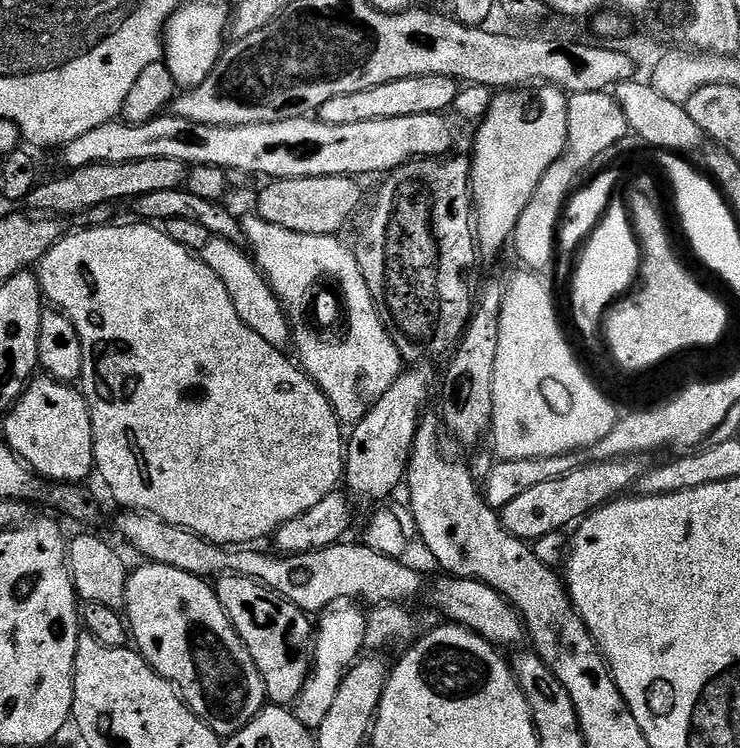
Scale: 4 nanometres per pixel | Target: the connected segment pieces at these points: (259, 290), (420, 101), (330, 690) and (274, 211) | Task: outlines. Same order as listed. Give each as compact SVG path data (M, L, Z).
M213 237L203 251L200 253L204 264L222 279L223 285L230 292L231 300L234 302L238 316L242 318L246 326L260 338L275 348L284 350L291 345L291 321L287 317L287 311L277 298L271 285L263 276L263 273L253 260L251 255L245 254L231 240L224 240L220 237Z
M419 76L418 78L402 78L394 82L386 82L382 86L374 86L370 90L358 90L358 94L341 94L339 98L330 98L326 106L322 106L318 118L330 126L350 126L350 122L374 122L378 118L406 118L406 114L444 114L448 107L457 103L462 91L461 85L451 76Z
M336 606L319 617L318 627L314 632L312 672L294 705L296 717L298 722L302 722L302 726L313 730L322 726L327 712L330 711L330 705L338 694L338 686L342 686L342 678L348 673L348 669L361 659L365 651L364 639L368 629L368 618L363 611L360 613L359 610L361 611L356 606Z
M319 176L318 178L286 178L285 180L271 181L260 192L256 200L255 215L262 217L266 222L274 222L274 226L283 226L284 229L298 234L318 234L319 236L335 236L343 233L343 228L356 216L360 208L360 188L355 179L350 176Z

